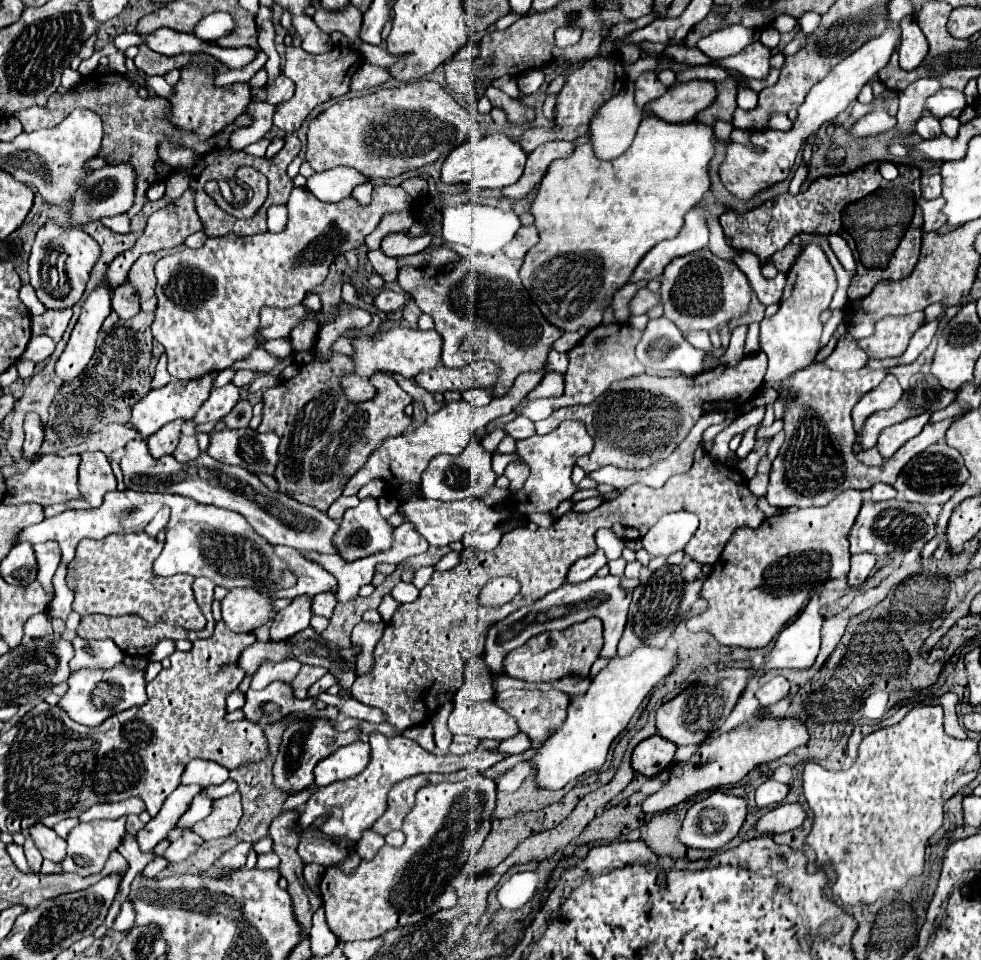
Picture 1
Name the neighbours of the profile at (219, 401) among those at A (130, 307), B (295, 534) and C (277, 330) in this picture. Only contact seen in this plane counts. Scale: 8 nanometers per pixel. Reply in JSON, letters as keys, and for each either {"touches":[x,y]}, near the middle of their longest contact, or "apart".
{"A":"apart","B":"apart","C":"apart"}

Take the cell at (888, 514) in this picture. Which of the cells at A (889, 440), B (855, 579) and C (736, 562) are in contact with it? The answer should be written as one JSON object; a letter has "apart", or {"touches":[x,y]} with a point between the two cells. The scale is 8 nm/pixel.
{"A":"apart","B":{"touches":[866,552]},"C":{"touches":[851,527]}}

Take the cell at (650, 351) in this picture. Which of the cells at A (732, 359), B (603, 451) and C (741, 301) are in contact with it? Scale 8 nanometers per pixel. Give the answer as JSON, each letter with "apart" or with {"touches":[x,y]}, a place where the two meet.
{"A":"apart","B":{"touches":[687,375]},"C":{"touches":[674,324]}}

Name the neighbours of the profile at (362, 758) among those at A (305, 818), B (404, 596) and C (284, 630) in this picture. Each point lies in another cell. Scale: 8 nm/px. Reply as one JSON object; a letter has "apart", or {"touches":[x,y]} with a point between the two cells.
{"A":{"touches":[353,775]},"B":"apart","C":"apart"}

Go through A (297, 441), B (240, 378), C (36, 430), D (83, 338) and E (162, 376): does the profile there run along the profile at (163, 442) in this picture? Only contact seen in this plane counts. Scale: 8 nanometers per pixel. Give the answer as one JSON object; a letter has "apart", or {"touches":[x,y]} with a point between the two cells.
{"A":"apart","B":"apart","C":"apart","D":"apart","E":"apart"}

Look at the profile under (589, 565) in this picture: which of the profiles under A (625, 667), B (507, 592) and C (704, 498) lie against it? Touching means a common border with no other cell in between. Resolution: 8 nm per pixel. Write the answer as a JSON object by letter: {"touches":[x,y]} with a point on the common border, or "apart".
{"A":"apart","B":"apart","C":{"touches":[576,560]}}

